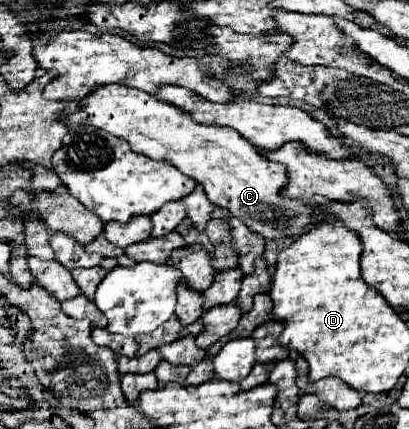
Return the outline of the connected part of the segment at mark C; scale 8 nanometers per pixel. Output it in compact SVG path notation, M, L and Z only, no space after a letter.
M102 85L80 99L76 113L62 115L60 119L68 127L94 125L116 137L124 137L136 153L172 163L184 175L200 183L212 203L226 207L248 229L266 239L302 235L308 231L304 227L314 225L314 217L310 213L304 211L300 217L294 217L298 203L294 205L278 195L278 191L286 185L284 165L264 159L254 145L250 145L250 141L234 129L198 123L188 111L160 101L146 91L136 91L124 85Z

